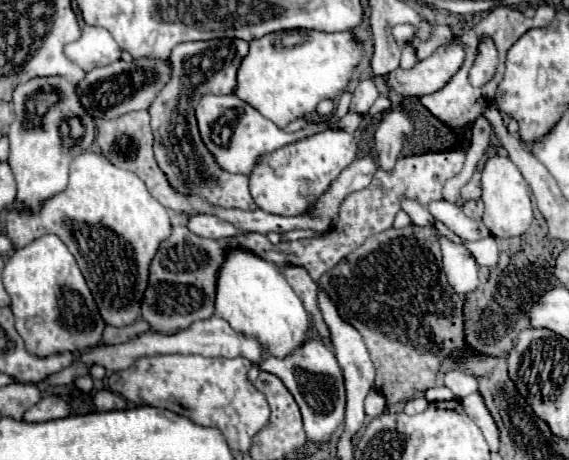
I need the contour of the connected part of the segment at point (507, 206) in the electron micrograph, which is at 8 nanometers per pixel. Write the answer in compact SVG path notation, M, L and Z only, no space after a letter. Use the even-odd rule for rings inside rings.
M493 156L485 162L483 168L483 196L481 200L485 202L485 214L483 222L491 230L491 234L499 238L511 238L511 236L521 236L527 232L533 220L533 206L531 206L531 194L529 194L529 184L521 176L519 168L511 162L509 156Z

